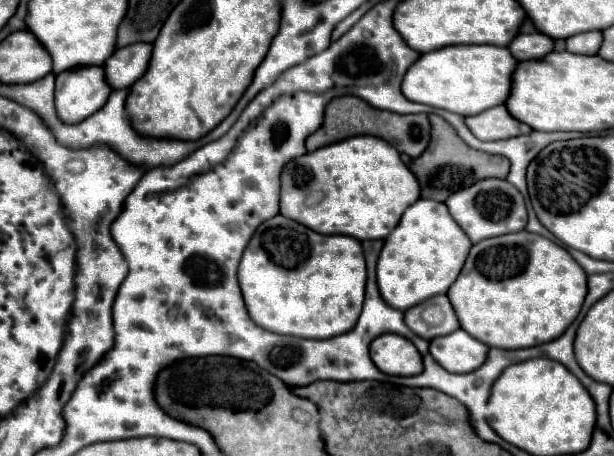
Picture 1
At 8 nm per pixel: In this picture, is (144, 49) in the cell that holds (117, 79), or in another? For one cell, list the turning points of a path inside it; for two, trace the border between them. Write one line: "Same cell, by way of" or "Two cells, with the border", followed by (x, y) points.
Same cell, by way of (118, 80)

